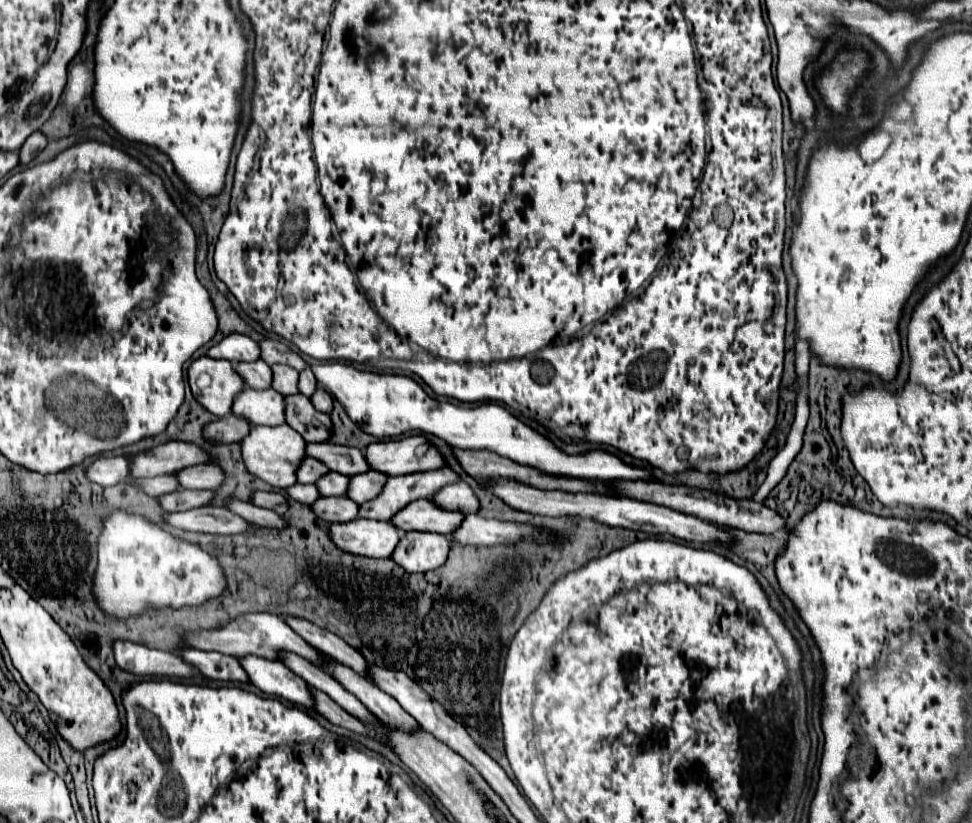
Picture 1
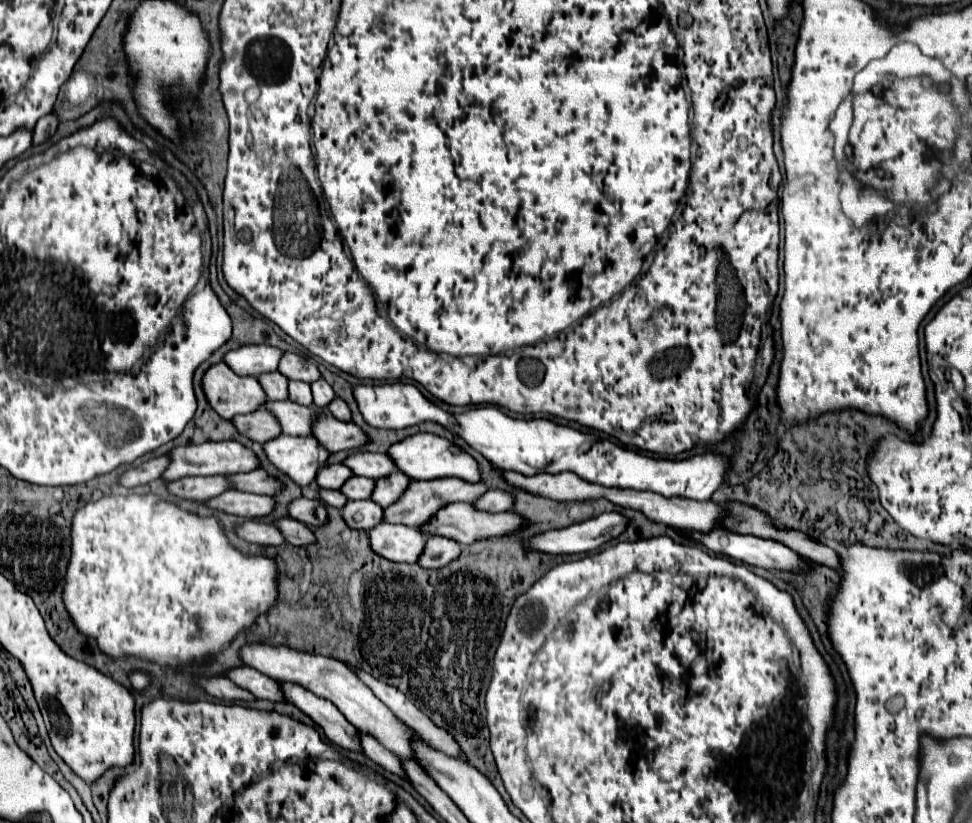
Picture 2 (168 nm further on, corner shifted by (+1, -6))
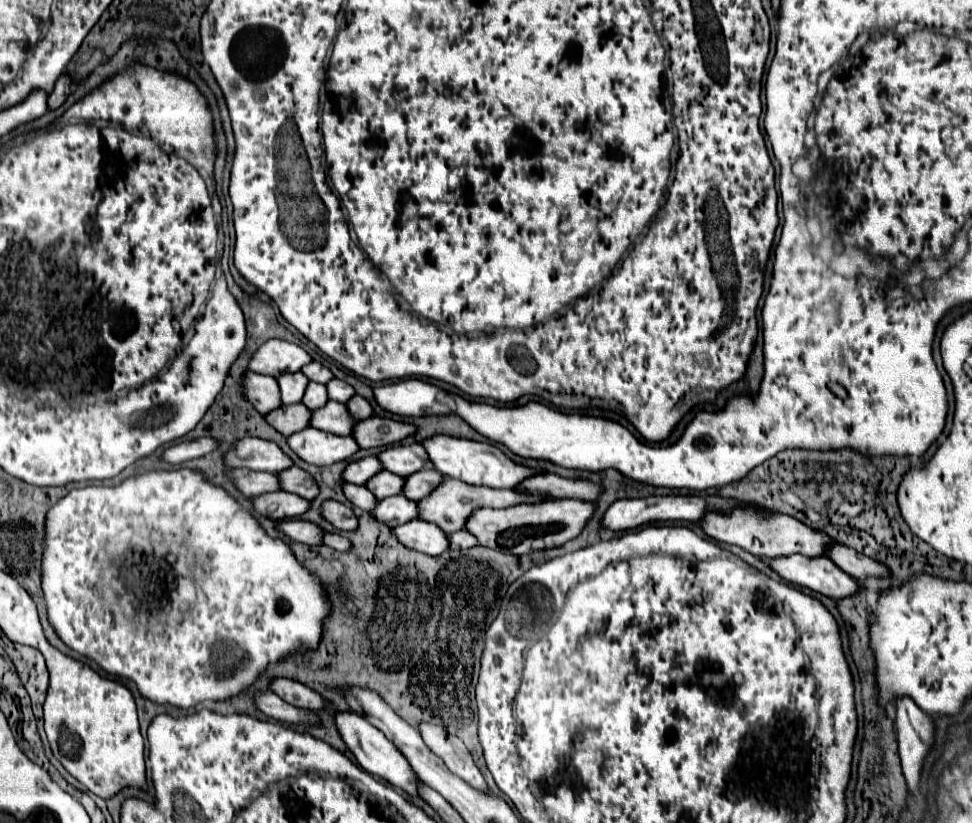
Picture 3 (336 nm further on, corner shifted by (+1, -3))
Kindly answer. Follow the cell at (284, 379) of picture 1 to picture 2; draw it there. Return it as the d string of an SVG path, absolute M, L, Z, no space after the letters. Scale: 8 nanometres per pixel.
M289 382L289 400L303 404L303 406L311 406L313 404L313 396L311 396L311 388L307 382Z

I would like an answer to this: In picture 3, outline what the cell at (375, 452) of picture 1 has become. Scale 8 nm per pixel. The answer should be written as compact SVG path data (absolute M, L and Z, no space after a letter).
M435 435L427 441L423 441L423 447L427 449L431 461L435 463L435 469L441 471L447 477L461 479L471 485L487 485L487 487L517 487L521 481L543 473L541 469L531 469L525 465L519 465L511 461L499 447L491 443L479 443L479 441L469 441L469 439L457 439L457 437L447 437L447 435Z

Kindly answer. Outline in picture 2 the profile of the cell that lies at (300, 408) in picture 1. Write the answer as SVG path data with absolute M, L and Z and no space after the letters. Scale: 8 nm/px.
M331 414L321 416L321 420L313 424L313 438L327 452L361 448L367 442L367 436L363 434L361 428L357 428L353 422L341 422Z

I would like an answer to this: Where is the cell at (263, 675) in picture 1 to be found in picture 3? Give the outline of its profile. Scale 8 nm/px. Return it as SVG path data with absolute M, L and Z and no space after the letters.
M337 713L337 719L335 721L337 721L337 727L339 727L339 733L341 733L343 741L353 751L353 755L359 761L359 765L367 773L385 779L387 783L403 789L411 797L419 797L417 787L419 787L421 779L417 777L417 773L413 773L413 767L409 765L409 761L405 759L405 755L377 727L373 727L367 719L363 719L361 715L355 715L355 713Z

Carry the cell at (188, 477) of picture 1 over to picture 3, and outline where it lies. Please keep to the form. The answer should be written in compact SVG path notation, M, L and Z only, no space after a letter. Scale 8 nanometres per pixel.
M291 467L291 469L285 469L279 473L279 479L281 479L281 485L283 485L283 491L289 491L289 493L297 493L305 499L315 499L319 495L319 485L317 481L303 469L299 467Z

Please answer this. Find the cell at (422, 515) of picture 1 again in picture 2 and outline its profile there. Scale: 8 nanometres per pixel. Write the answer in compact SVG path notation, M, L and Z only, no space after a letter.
M457 502L441 508L441 512L433 516L433 524L425 524L425 528L419 530L425 532L425 536L433 534L457 540L459 544L473 544L479 538L515 532L523 522L525 520L515 512L477 512L471 504Z

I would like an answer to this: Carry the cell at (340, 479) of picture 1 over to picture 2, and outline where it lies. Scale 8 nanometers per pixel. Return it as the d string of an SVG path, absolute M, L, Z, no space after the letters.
M351 476L343 486L341 492L345 494L347 500L367 500L373 492L375 480L369 478L361 478L361 476Z

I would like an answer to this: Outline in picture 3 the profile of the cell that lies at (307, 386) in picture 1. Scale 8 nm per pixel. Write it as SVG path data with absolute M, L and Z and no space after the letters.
M341 379L329 381L327 383L327 391L329 391L329 399L339 401L339 403L345 403L345 401L349 401L349 397L355 395L355 389L349 383L341 381Z

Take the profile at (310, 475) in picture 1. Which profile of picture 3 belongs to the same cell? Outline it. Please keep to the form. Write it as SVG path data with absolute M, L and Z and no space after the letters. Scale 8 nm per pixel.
M375 455L353 461L345 471L343 471L343 481L347 483L357 483L357 485L365 485L373 475L377 475L381 469L381 461L377 461Z

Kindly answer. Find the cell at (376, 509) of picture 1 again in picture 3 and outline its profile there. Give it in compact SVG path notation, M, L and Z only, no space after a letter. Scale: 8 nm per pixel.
M445 477L445 481L425 499L419 501L419 509L421 509L421 519L431 521L435 525L439 525L445 533L455 533L459 529L465 527L465 521L473 515L473 511L481 509L481 507L491 507L491 509L507 509L513 505L521 505L521 503L541 503L545 501L545 495L541 497L533 497L529 493L521 493L521 491L513 491L513 489L493 489L493 487L477 487L477 485L469 485L463 483L459 479L449 479Z

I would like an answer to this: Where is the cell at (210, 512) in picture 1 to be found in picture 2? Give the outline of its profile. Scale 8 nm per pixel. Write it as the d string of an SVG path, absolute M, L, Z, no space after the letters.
M255 520L237 524L235 534L247 542L263 544L263 546L281 546L285 542L273 524L263 524L263 522L255 522Z

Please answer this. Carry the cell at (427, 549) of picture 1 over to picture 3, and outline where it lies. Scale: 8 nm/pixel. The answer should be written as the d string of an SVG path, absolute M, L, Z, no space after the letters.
M461 529L461 531L453 533L453 535L449 537L449 541L451 541L451 549L453 549L453 551L469 549L469 547L473 547L473 545L479 543L477 537L473 537L473 533L469 533L467 529Z

